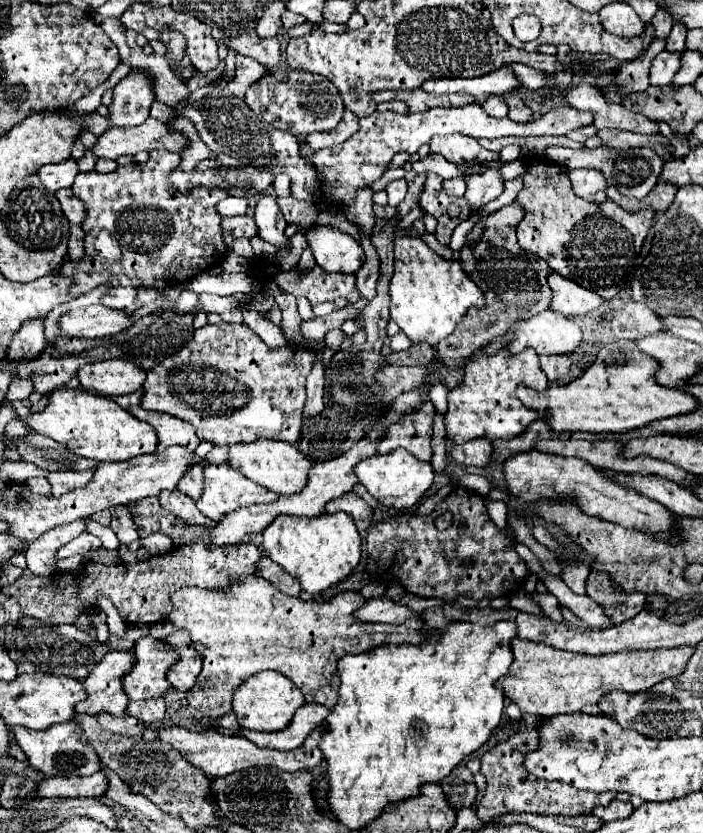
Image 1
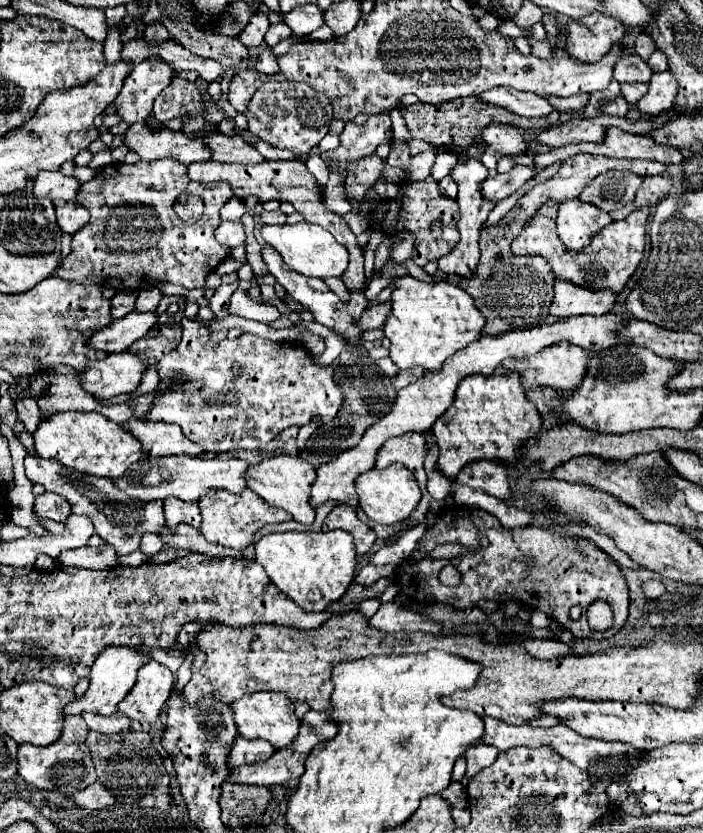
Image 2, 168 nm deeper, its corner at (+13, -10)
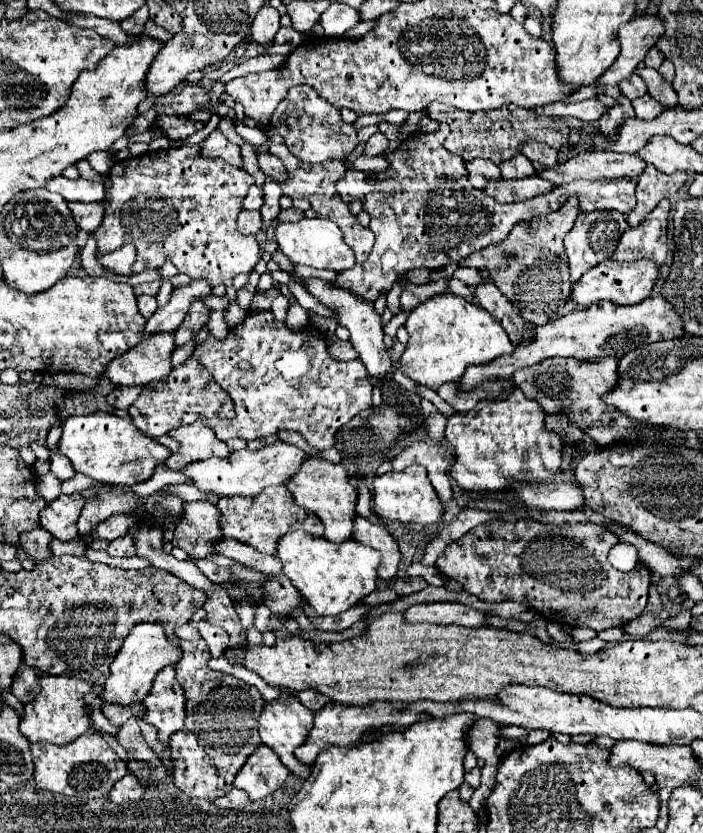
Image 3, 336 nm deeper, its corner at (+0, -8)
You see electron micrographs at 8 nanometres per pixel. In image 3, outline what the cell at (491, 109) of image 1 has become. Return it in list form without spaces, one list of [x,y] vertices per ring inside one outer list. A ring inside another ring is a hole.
[[[527,142],[527,144],[523,144],[521,152],[531,160],[533,168],[537,172],[543,172],[543,170],[559,164],[559,152],[541,142]]]

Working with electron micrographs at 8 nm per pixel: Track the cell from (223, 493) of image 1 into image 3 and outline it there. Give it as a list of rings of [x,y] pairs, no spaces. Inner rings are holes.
[[[269,486],[257,496],[233,496],[233,498],[221,498],[217,502],[217,508],[221,510],[221,530],[225,538],[233,538],[239,542],[245,542],[253,546],[255,550],[263,554],[275,554],[277,552],[277,542],[291,530],[307,530],[313,536],[323,536],[323,522],[305,508],[297,506],[293,502],[293,496],[289,494],[287,486]]]

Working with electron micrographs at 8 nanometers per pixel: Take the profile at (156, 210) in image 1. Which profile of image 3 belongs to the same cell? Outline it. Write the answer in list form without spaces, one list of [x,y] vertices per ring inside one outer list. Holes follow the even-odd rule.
[[[201,144],[171,146],[165,150],[147,152],[141,158],[117,162],[109,172],[109,180],[113,182],[111,198],[101,202],[105,208],[105,218],[103,224],[95,230],[95,238],[99,252],[117,250],[127,242],[137,242],[133,274],[145,268],[157,270],[169,258],[179,272],[185,272],[191,278],[209,280],[211,286],[217,286],[229,284],[237,274],[249,274],[259,262],[259,244],[255,236],[239,234],[235,224],[237,214],[243,210],[241,202],[255,180],[243,168],[229,166],[221,158],[201,156]]]

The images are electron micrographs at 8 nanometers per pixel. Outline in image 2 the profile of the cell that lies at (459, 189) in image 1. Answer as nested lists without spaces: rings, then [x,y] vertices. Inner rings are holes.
[[[446,176],[446,178],[442,178],[440,182],[438,182],[438,186],[440,186],[440,190],[444,192],[444,196],[448,196],[448,198],[456,198],[456,192],[458,192],[458,186],[456,186],[456,182],[450,178],[450,176]]]

